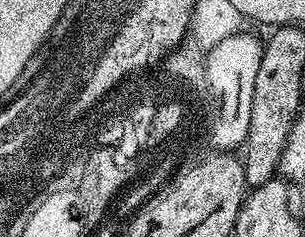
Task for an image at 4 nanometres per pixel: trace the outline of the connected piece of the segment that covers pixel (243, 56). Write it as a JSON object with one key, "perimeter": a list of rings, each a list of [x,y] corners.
{"perimeter":[[[240,32],[221,40],[221,44],[214,46],[208,54],[211,60],[211,94],[215,94],[215,102],[219,102],[219,126],[215,126],[219,152],[231,152],[242,147],[249,132],[249,112],[253,112],[253,80],[257,80],[263,42],[247,33]]]}

